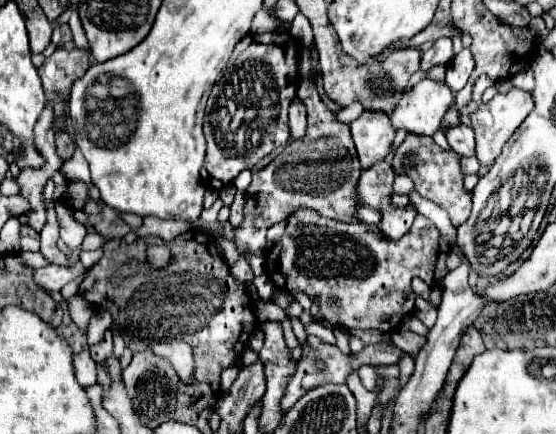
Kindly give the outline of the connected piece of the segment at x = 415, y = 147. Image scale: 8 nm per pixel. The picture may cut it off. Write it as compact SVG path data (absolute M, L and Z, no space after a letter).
M406 135L406 139L398 145L394 151L394 161L392 169L396 175L406 175L414 181L414 189L420 193L420 197L434 201L440 205L448 215L454 227L460 227L468 217L472 209L472 199L470 193L464 187L464 173L460 165L462 155L456 151L446 151L434 143L432 137L426 135Z

